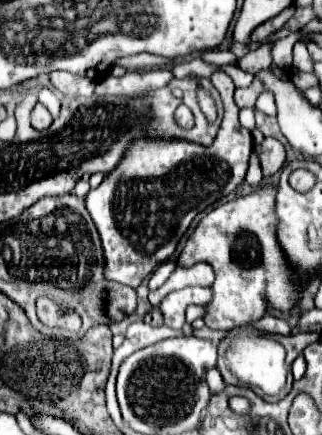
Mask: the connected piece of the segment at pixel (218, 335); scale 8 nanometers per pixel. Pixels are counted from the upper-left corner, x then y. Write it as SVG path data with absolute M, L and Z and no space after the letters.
M204 326L201 329L193 328L193 335L198 338L209 339L212 342L218 344L222 337L227 337L229 331L220 331L220 330L213 330L207 326Z

